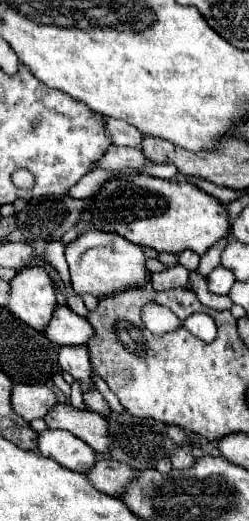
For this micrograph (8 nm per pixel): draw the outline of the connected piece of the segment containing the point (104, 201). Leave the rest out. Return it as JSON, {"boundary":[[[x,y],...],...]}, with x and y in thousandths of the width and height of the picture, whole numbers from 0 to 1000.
{"boundary":[[[486,328],[365,378],[341,420],[373,440],[470,447],[518,466],[550,466],[566,474],[671,486],[727,486],[735,478],[767,478],[799,489],[815,489],[855,466],[904,455],[928,436],[904,397],[791,355],[751,347],[711,351],[631,344],[526,328]]]}

